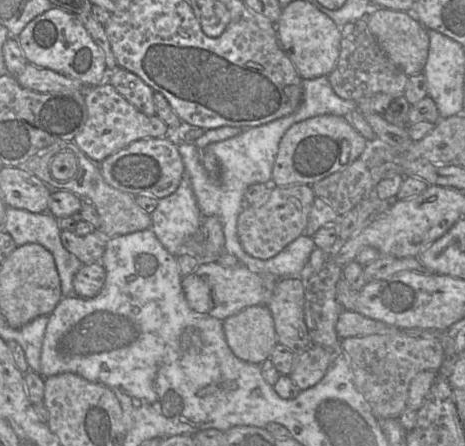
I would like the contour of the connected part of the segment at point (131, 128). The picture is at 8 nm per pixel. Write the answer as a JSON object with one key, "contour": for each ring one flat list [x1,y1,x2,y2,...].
{"contour":[[107,81,87,88,84,100,87,106,87,120,81,132,74,138,74,143,96,164,135,141,166,137,171,133,161,118,140,112]]}

